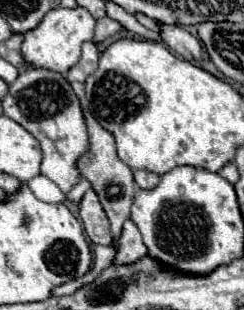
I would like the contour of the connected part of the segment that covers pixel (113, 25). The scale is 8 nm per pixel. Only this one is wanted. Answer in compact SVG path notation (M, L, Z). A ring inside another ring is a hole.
M109 16L99 18L99 20L97 20L97 26L95 26L95 38L93 38L93 42L99 44L99 42L103 42L105 38L117 34L121 28L123 28L123 26L121 26L117 20L109 18Z

